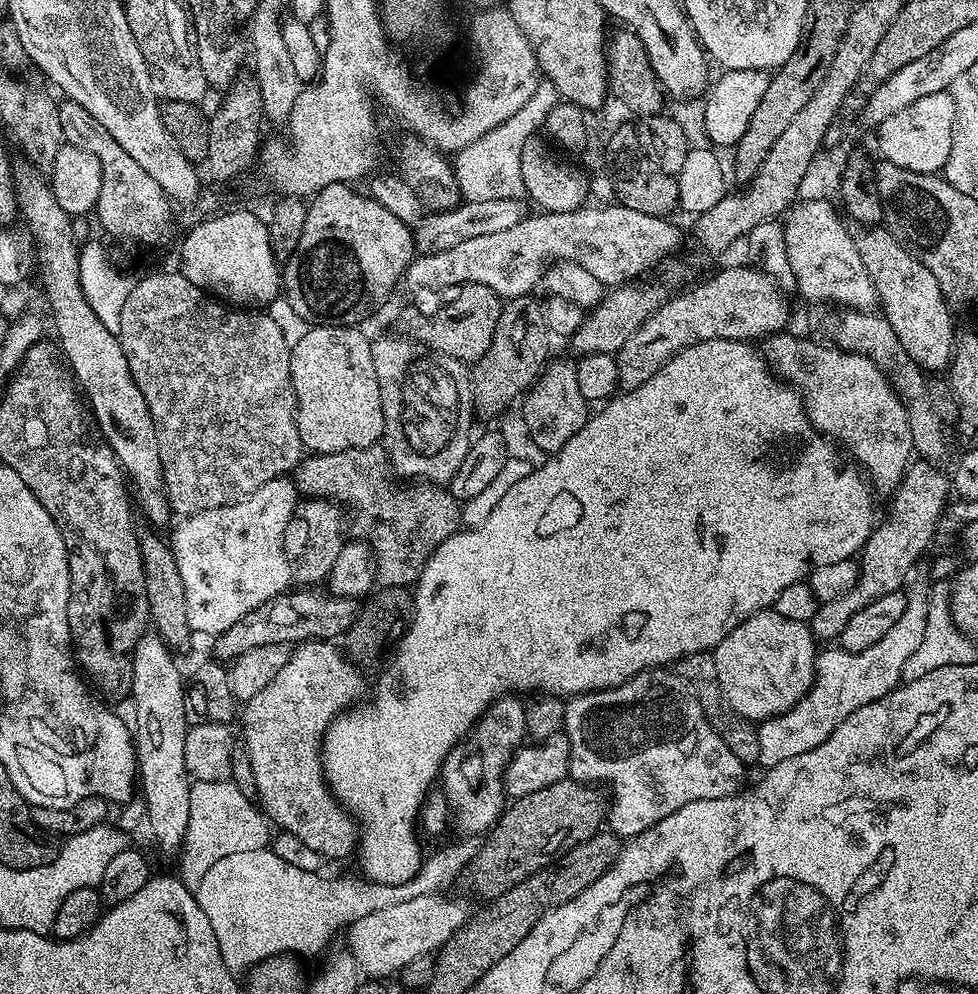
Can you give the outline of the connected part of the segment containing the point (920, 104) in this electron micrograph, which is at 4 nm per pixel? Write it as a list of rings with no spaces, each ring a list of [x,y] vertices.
[[[948,92],[918,98],[918,102],[914,102],[914,106],[910,106],[906,110],[898,110],[898,114],[894,114],[894,118],[886,118],[886,122],[878,125],[881,152],[879,155],[883,159],[889,160],[894,166],[902,166],[905,170],[939,173],[950,154],[948,124],[954,128],[956,126],[954,102]]]

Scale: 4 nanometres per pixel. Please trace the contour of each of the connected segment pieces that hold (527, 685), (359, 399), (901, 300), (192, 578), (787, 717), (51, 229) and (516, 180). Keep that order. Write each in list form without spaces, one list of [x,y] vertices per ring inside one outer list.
[[[707,340],[701,344],[684,348],[674,358],[670,358],[666,362],[666,366],[662,366],[662,370],[658,370],[658,374],[654,374],[654,378],[650,378],[650,382],[642,382],[642,386],[621,391],[601,407],[604,408],[601,412],[593,411],[589,415],[586,426],[582,426],[582,430],[578,430],[578,434],[574,434],[574,438],[570,438],[570,442],[566,442],[566,446],[562,446],[560,452],[551,453],[545,459],[548,460],[545,464],[539,465],[537,463],[529,476],[522,478],[522,482],[517,482],[501,498],[498,506],[494,506],[490,518],[486,518],[486,522],[482,522],[482,526],[471,530],[455,532],[453,536],[446,538],[446,542],[442,542],[434,550],[434,554],[426,562],[422,574],[416,579],[414,585],[412,620],[408,623],[408,629],[406,629],[404,637],[399,642],[398,651],[393,655],[390,666],[385,667],[379,673],[379,676],[381,675],[380,681],[376,684],[376,693],[373,694],[372,700],[365,699],[357,706],[341,712],[333,720],[332,725],[328,727],[328,732],[324,735],[324,746],[322,749],[324,779],[328,781],[328,789],[336,795],[342,807],[356,819],[357,825],[362,829],[358,841],[358,857],[360,856],[360,864],[364,867],[365,874],[368,875],[365,877],[371,883],[401,884],[402,882],[410,882],[410,878],[414,878],[414,874],[418,874],[422,863],[422,855],[420,856],[420,840],[416,837],[416,828],[418,832],[418,817],[421,815],[422,809],[430,793],[433,791],[432,783],[434,785],[437,783],[440,767],[444,765],[444,759],[450,754],[453,746],[461,743],[467,737],[482,713],[497,698],[513,694],[525,694],[524,692],[532,692],[528,694],[547,694],[561,698],[581,696],[584,692],[597,692],[607,688],[617,688],[622,682],[626,682],[632,676],[637,676],[645,668],[672,666],[682,657],[693,656],[695,652],[712,652],[720,645],[722,638],[726,638],[726,634],[730,634],[730,630],[734,630],[742,622],[746,622],[746,618],[750,618],[756,612],[771,609],[775,605],[778,594],[782,594],[782,590],[786,590],[786,586],[794,586],[794,582],[799,580],[807,581],[808,577],[812,575],[812,571],[818,566],[830,566],[830,562],[842,562],[843,560],[853,559],[860,549],[863,548],[865,542],[868,541],[878,520],[876,504],[872,501],[873,485],[865,479],[861,469],[855,463],[847,462],[848,464],[840,464],[841,453],[838,451],[837,445],[821,434],[810,422],[810,418],[804,409],[804,404],[800,400],[799,391],[788,387],[783,380],[774,378],[772,369],[768,367],[768,361],[764,359],[757,349],[755,352],[752,348],[755,347],[751,343],[742,340]]]
[[[318,324],[309,327],[308,332],[292,348],[290,378],[296,395],[296,425],[301,445],[309,453],[334,454],[381,443],[384,435],[382,394],[378,390],[378,374],[374,374],[372,340],[362,329],[360,326]]]
[[[865,227],[856,236],[856,245],[876,287],[876,299],[882,315],[890,322],[894,334],[898,334],[898,342],[902,342],[910,358],[925,373],[943,373],[952,361],[952,346],[956,342],[957,331],[952,328],[953,309],[938,286],[938,278],[934,278],[934,274],[930,274],[918,258],[906,251],[887,227]]]
[[[277,478],[234,504],[202,510],[179,521],[180,525],[172,532],[170,547],[176,559],[178,574],[182,574],[182,586],[186,590],[186,618],[193,633],[205,632],[209,638],[215,638],[230,630],[234,622],[246,618],[250,610],[262,606],[262,602],[289,591],[294,580],[294,564],[291,559],[288,561],[284,535],[288,532],[288,523],[295,512],[297,515],[298,493],[295,483],[288,478]]]
[[[921,562],[910,566],[910,570],[906,570],[902,589],[906,598],[906,610],[902,610],[902,618],[898,618],[898,622],[894,622],[894,626],[890,626],[890,630],[886,630],[886,634],[882,638],[878,638],[878,642],[874,642],[874,646],[866,646],[866,650],[861,652],[847,652],[845,648],[839,646],[828,646],[825,647],[828,648],[825,652],[823,649],[817,655],[816,673],[808,693],[782,715],[771,716],[769,720],[759,721],[756,729],[758,750],[760,751],[759,763],[764,764],[765,769],[772,768],[778,762],[786,762],[786,758],[806,754],[806,750],[814,750],[814,746],[822,746],[822,742],[826,742],[826,738],[830,738],[830,734],[834,734],[834,730],[838,730],[838,726],[842,722],[846,722],[846,718],[850,718],[850,714],[854,714],[854,710],[866,706],[866,702],[878,702],[878,698],[890,694],[890,690],[894,690],[897,684],[901,683],[902,666],[905,665],[905,661],[908,661],[910,654],[921,645],[922,638],[925,637],[928,611],[932,605],[933,583],[934,581],[929,576],[927,563]]]
[[[32,166],[19,169],[15,177],[17,206],[19,215],[26,225],[26,231],[32,237],[35,247],[38,249],[38,268],[44,271],[44,292],[48,295],[48,304],[52,307],[52,316],[58,334],[58,346],[69,365],[77,385],[82,389],[83,395],[89,404],[95,425],[105,443],[115,454],[129,478],[132,490],[140,511],[151,523],[151,527],[161,530],[172,519],[171,504],[168,501],[168,493],[165,490],[165,476],[162,474],[161,450],[158,446],[157,428],[154,426],[153,415],[146,405],[146,400],[134,382],[130,374],[129,362],[126,360],[125,351],[122,350],[119,335],[107,330],[105,324],[88,305],[86,294],[82,290],[80,281],[80,248],[76,244],[76,228],[73,217],[66,214],[66,210],[58,202],[58,198],[52,192],[52,185],[47,179],[39,176],[37,169]]]
[[[542,82],[536,87],[536,92],[530,98],[530,102],[526,102],[526,106],[518,110],[518,114],[506,118],[502,126],[490,130],[478,142],[455,153],[456,181],[465,201],[520,200],[525,195],[522,178],[522,146],[526,146],[526,142],[541,131],[545,118],[557,103],[556,87]]]

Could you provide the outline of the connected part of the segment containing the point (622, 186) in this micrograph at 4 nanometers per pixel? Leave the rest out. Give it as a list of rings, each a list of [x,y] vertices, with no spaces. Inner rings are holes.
[[[630,123],[616,128],[608,145],[604,148],[604,164],[608,167],[608,180],[612,183],[615,203],[626,206],[630,210],[638,210],[651,216],[671,217],[672,211],[680,208],[679,182],[671,172],[663,172],[638,146],[638,134]]]

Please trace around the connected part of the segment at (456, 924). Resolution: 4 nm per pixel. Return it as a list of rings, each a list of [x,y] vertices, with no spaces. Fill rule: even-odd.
[[[448,894],[410,898],[410,902],[398,902],[394,906],[385,906],[374,914],[366,914],[366,918],[358,918],[358,922],[349,924],[347,951],[352,953],[357,964],[369,977],[384,978],[399,973],[414,958],[432,956],[440,951],[455,932],[470,919],[470,911],[460,900],[451,900]]]

